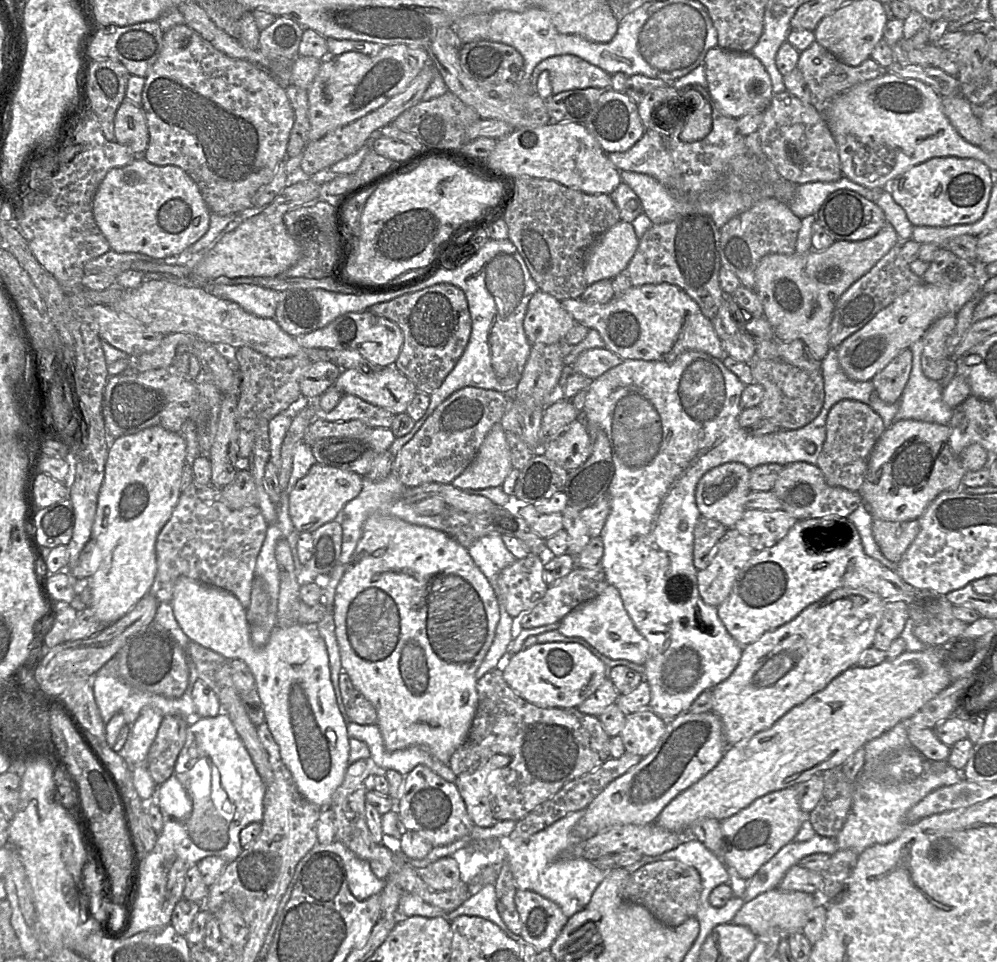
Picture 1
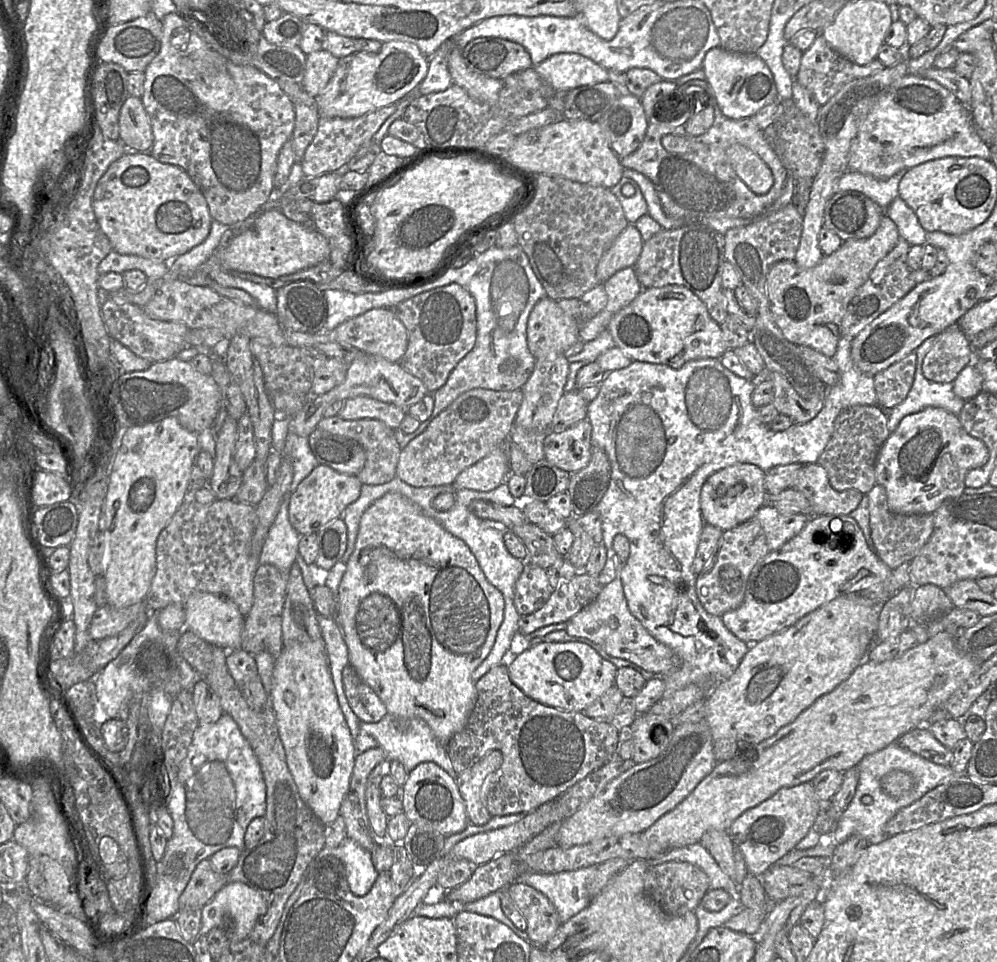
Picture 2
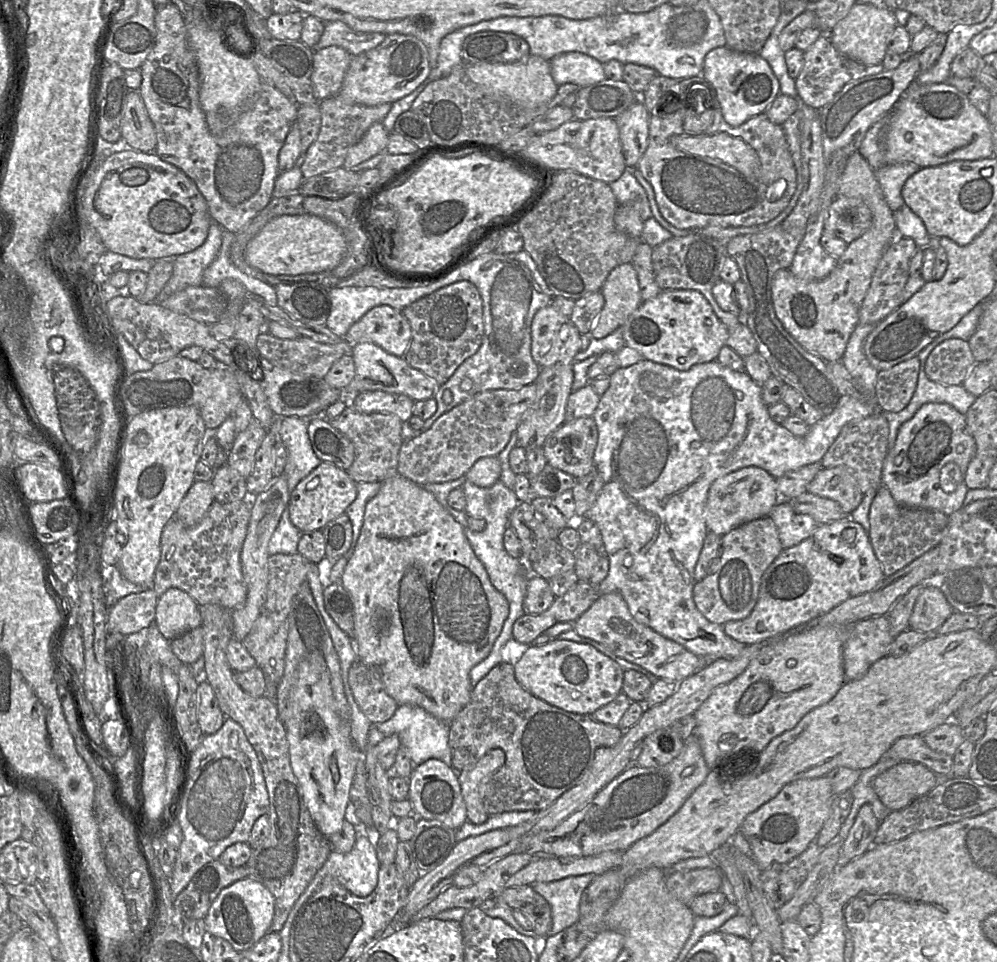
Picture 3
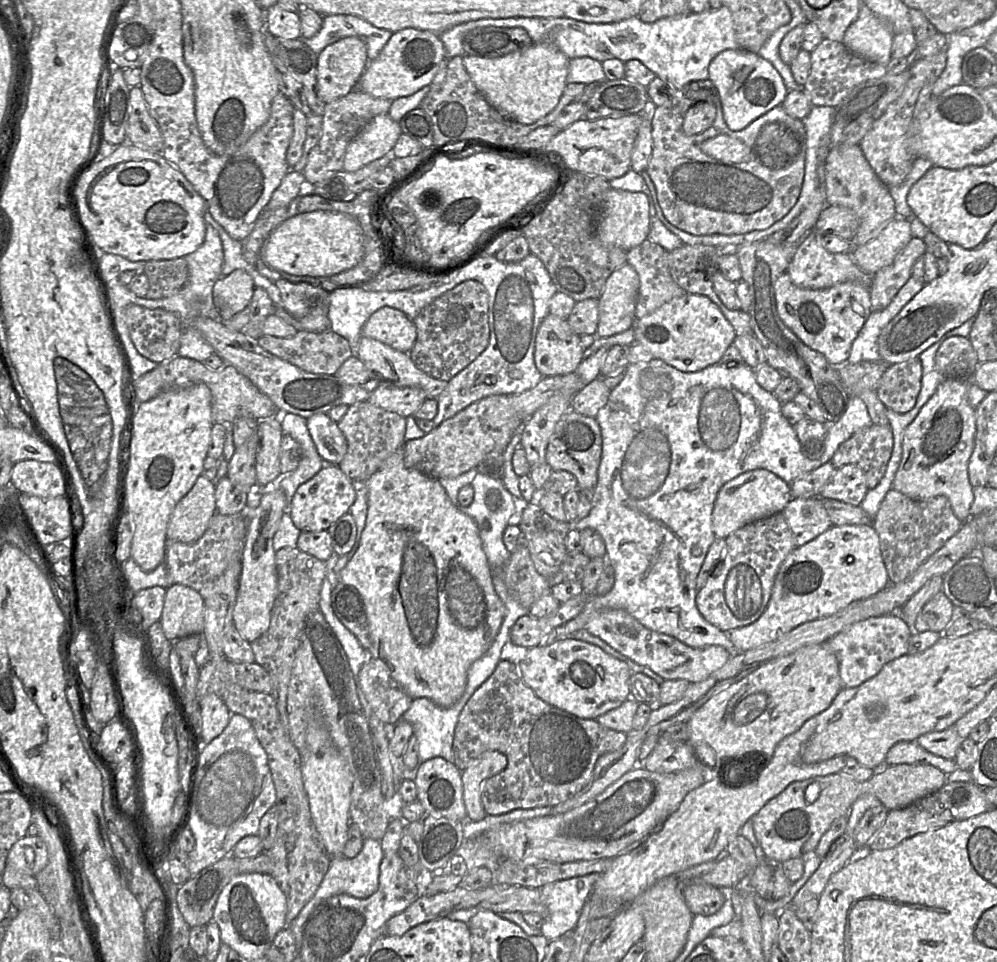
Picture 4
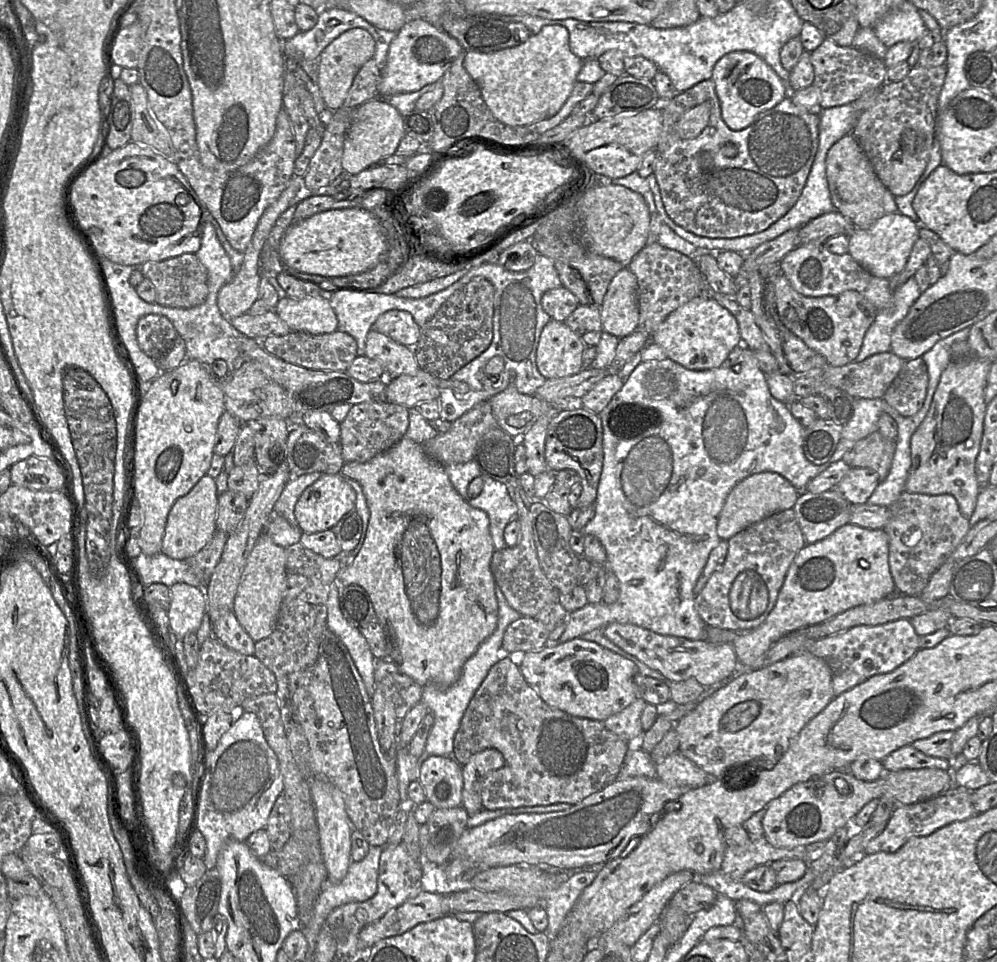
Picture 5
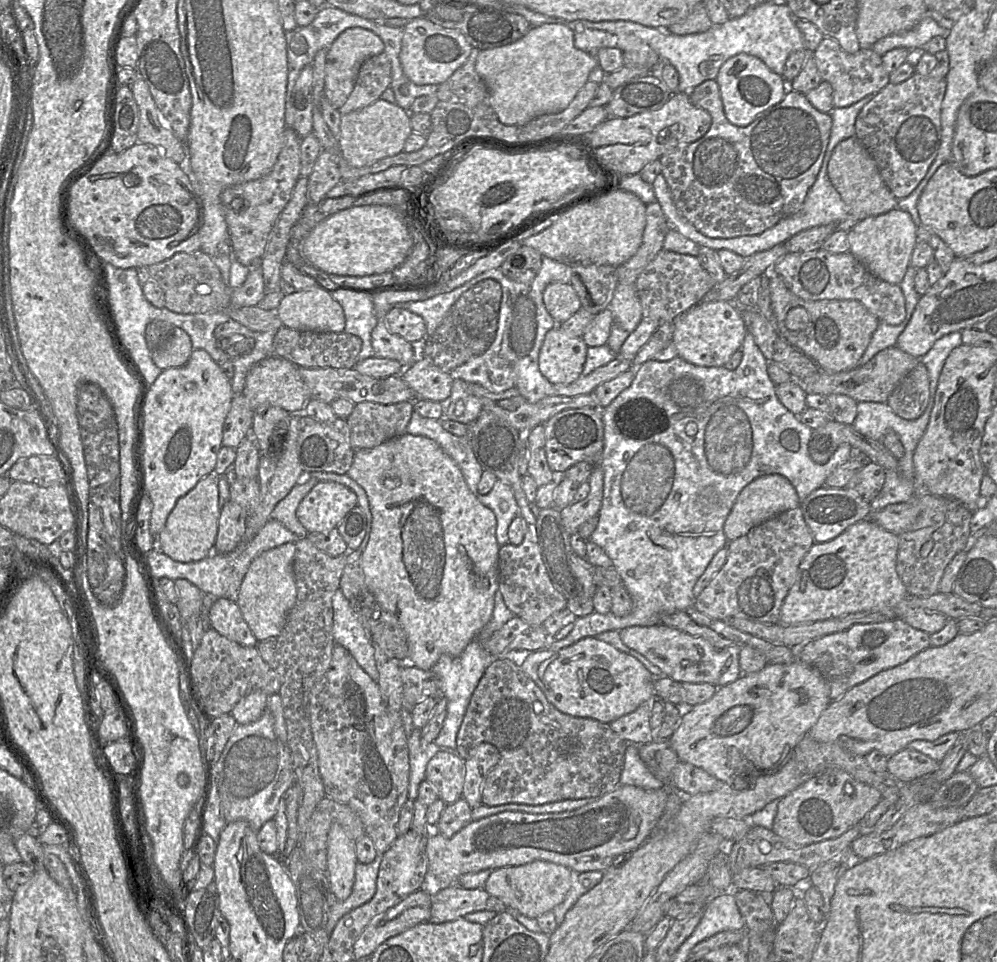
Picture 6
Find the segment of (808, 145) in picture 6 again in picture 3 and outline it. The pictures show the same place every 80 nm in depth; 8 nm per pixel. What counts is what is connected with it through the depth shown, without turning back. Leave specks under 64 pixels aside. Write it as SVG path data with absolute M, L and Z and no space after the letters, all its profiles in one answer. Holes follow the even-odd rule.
M707 80L694 84L698 85L691 84L689 90L686 92L686 96L684 97L685 106L679 107L675 113L661 114L659 110L663 109L659 109L659 107L654 107L650 112L648 146L636 165L636 169L642 173L653 187L661 214L670 224L679 229L705 226L752 226L773 220L788 205L797 186L796 169L783 127L771 122L765 113L750 118L740 126L733 127L729 125L723 117L720 102L713 86ZM703 83L705 83L706 87L709 87L713 93L710 94L710 103L715 109L715 117L713 124L701 135L727 133L747 142L757 152L761 161L761 169L754 172L754 174L744 174L734 168L731 163L728 164L720 158L703 157L680 151L670 143L670 139L674 135L689 135L685 133L681 121L685 119L686 112L697 101L701 100L700 98L694 98L695 92L693 92L692 89L696 86L702 86L701 84Z

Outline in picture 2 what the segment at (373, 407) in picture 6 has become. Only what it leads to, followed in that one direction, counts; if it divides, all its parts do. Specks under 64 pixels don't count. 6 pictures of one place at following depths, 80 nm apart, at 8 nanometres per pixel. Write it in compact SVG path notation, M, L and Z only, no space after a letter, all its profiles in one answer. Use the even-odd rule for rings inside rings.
M339 416L322 418L318 429L328 433L349 438L358 442L364 449L366 460L363 469L357 474L362 484L380 485L393 480L399 461L401 447L396 438L396 430L376 419L344 420Z

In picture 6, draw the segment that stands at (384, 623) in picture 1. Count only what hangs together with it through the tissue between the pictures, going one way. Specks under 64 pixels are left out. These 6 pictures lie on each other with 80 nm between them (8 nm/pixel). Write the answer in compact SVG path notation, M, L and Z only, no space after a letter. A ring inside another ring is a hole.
M404 433L375 448L358 450L355 452L347 475L363 488L368 498L372 520L368 543L361 554L360 566L366 586L376 602L381 608L397 617L406 634L409 662L403 664L411 664L422 670L432 670L442 655L458 657L467 645L477 637L493 615L495 593L499 590L498 558L500 549L496 539L497 521L494 513L470 491L460 468L453 459L435 441L425 436Z

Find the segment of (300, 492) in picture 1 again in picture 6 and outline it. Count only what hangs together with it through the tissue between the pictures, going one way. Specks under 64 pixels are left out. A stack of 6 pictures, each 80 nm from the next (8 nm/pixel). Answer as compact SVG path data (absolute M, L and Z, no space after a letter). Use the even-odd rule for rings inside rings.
M318 481L298 505L296 516L308 534L327 532L356 505L356 494L345 485Z

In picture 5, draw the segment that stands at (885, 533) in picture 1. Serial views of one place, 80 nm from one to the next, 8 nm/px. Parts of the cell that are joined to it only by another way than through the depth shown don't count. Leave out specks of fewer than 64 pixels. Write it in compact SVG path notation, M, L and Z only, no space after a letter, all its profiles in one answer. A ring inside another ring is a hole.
M904 491L889 506L890 517L883 530L889 537L889 567L896 591L919 596L931 576L949 559L970 529L956 499L950 494L926 495Z

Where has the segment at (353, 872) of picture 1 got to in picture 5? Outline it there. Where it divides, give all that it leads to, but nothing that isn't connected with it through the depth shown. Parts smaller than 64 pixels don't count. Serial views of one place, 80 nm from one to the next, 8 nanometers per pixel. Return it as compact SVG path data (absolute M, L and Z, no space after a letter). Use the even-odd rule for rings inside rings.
M371 846L364 859L361 861L351 861L348 867L346 876L337 883L327 881L324 883L321 889L316 903L318 904L314 908L315 920L318 920L318 925L323 925L328 914L341 905L351 903L351 902L363 902L372 898L378 887L378 872L379 872L379 862L380 856L383 852L384 847L381 846Z

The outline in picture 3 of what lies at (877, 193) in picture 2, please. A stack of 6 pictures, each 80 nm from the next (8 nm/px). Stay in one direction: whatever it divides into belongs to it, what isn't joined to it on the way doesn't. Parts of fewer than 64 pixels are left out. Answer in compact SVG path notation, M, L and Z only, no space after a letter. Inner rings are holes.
M902 162L886 165L875 171L885 201L893 212L905 204L901 195L902 187L905 181L919 169L920 167L914 163Z

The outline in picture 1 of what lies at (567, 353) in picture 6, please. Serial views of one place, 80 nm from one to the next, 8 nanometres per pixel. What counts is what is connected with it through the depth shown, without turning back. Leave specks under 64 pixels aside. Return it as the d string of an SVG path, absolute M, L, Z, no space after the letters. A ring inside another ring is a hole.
M538 290L528 303L523 327L531 345L549 345L560 344L575 323L559 300Z

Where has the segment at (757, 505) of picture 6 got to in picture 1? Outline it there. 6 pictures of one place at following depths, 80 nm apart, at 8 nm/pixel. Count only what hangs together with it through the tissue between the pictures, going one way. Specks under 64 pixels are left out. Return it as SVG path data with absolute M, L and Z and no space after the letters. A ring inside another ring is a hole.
M738 462L724 463L706 472L696 487L696 505L701 516L717 520L726 528L733 528L746 510L746 498L751 492L749 479L750 469Z

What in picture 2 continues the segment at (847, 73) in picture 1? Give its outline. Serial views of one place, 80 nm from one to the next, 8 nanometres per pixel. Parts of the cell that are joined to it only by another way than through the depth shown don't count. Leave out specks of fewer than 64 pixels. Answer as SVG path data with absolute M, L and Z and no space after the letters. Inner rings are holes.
M820 34L812 45L803 52L795 80L808 89L817 103L825 105L846 83L882 71L885 66L877 58L866 65L858 65L838 54Z

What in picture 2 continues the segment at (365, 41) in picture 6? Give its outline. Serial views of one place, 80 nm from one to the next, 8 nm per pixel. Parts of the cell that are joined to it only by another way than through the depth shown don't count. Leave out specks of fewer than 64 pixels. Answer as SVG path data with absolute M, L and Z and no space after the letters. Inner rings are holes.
M319 50L307 55L303 89L312 97L321 94L333 76L339 59L326 50Z

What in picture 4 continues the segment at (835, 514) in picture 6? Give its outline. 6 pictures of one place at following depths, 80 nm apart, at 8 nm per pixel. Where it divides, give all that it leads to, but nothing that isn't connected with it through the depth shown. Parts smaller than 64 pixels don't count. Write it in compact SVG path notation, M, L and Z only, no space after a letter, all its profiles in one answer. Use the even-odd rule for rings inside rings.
M821 497L792 498L781 513L793 533L796 547L805 545L833 526Z

